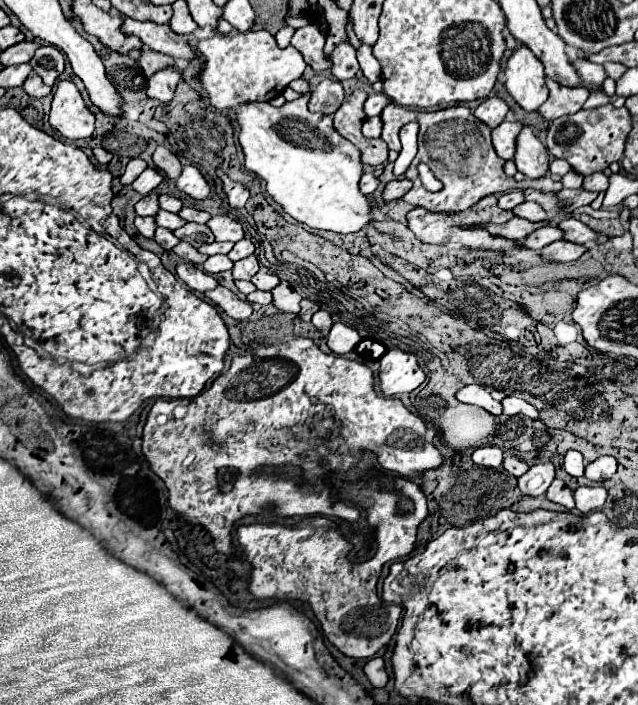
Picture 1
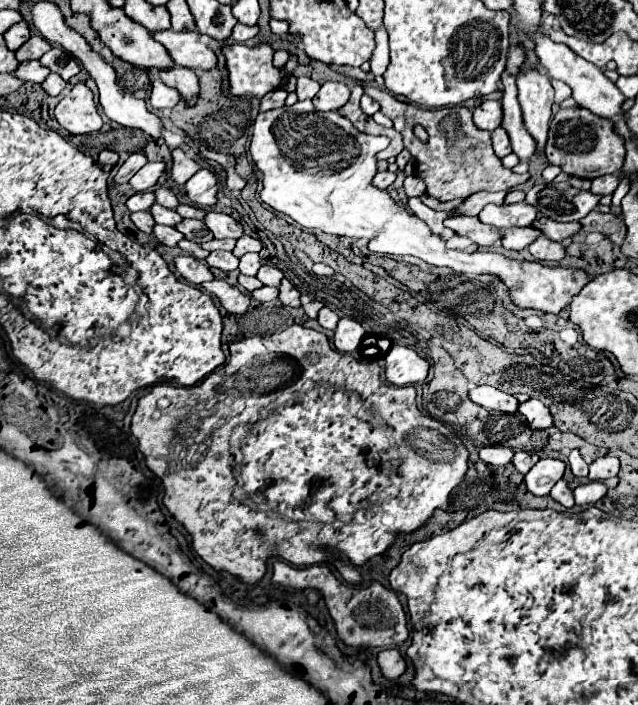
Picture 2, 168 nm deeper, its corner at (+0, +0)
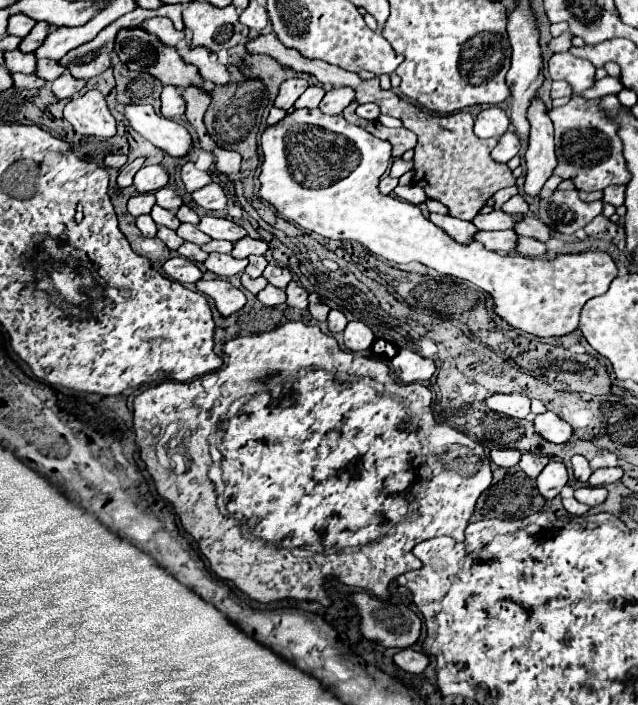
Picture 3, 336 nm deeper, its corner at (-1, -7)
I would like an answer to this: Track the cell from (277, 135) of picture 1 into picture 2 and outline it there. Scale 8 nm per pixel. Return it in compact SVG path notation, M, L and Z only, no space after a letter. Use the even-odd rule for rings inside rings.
M297 101L293 107L281 107L273 111L259 113L257 121L253 123L253 137L249 145L249 153L253 157L255 167L263 173L263 189L259 193L261 201L269 205L273 211L289 215L301 227L315 227L331 235L343 237L365 237L369 239L369 251L379 255L413 255L423 259L435 267L451 267L459 273L473 273L473 275L495 275L499 277L511 295L511 301L519 309L537 309L543 313L561 313L569 307L571 299L589 283L589 273L579 267L549 267L537 261L519 261L509 259L495 251L457 251L449 249L447 241L435 233L415 217L405 205L399 205L387 191L377 189L371 181L377 173L377 153L389 145L389 137L375 137L367 135L353 127L353 123L341 117L337 111L321 113L313 107L313 103Z

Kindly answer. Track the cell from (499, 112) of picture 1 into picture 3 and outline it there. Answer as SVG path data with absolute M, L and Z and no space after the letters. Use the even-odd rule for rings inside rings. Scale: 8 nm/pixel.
M498 106L484 108L474 122L474 134L478 138L500 138L510 126L506 112Z

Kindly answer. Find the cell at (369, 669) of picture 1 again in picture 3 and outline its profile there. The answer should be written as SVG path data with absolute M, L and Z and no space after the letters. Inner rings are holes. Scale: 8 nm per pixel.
M404 648L398 654L394 654L394 664L408 674L420 674L428 666L428 656L412 648Z

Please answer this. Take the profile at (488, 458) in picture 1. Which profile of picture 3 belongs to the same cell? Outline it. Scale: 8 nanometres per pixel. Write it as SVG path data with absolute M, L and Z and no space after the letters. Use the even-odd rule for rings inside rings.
M492 450L490 452L490 460L496 464L496 466L502 466L502 468L512 468L518 464L520 460L520 452L518 450Z

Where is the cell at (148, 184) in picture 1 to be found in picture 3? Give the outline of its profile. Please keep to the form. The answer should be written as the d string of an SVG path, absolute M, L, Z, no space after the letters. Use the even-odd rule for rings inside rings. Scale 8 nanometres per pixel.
M144 166L140 168L140 172L134 176L134 188L140 194L148 194L148 192L156 192L160 188L164 188L168 182L168 172L160 166Z

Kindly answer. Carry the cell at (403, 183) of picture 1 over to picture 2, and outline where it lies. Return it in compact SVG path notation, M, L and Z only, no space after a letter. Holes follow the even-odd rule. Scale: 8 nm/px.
M417 175L405 177L405 193L407 193L407 197L421 197L425 193L425 185L423 185L421 177L417 177Z

